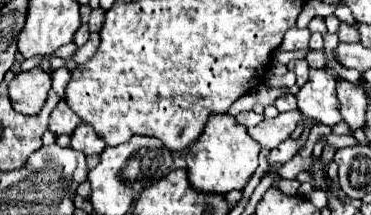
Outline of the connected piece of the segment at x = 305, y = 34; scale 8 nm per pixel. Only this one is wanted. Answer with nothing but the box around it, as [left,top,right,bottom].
[280,28,310,50]

